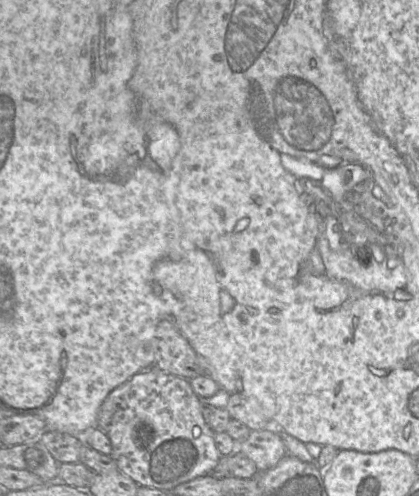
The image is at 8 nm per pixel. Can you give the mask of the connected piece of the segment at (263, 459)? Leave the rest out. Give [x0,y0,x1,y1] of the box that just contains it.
[236,430,287,471]

